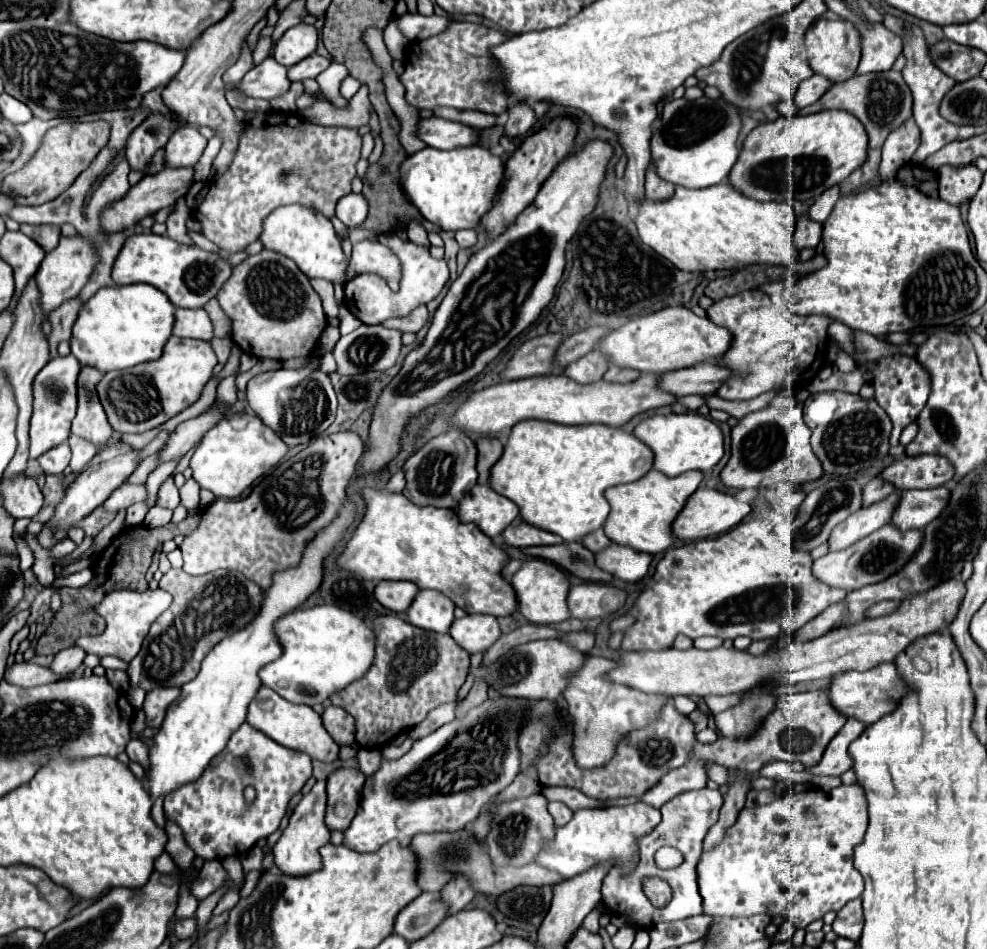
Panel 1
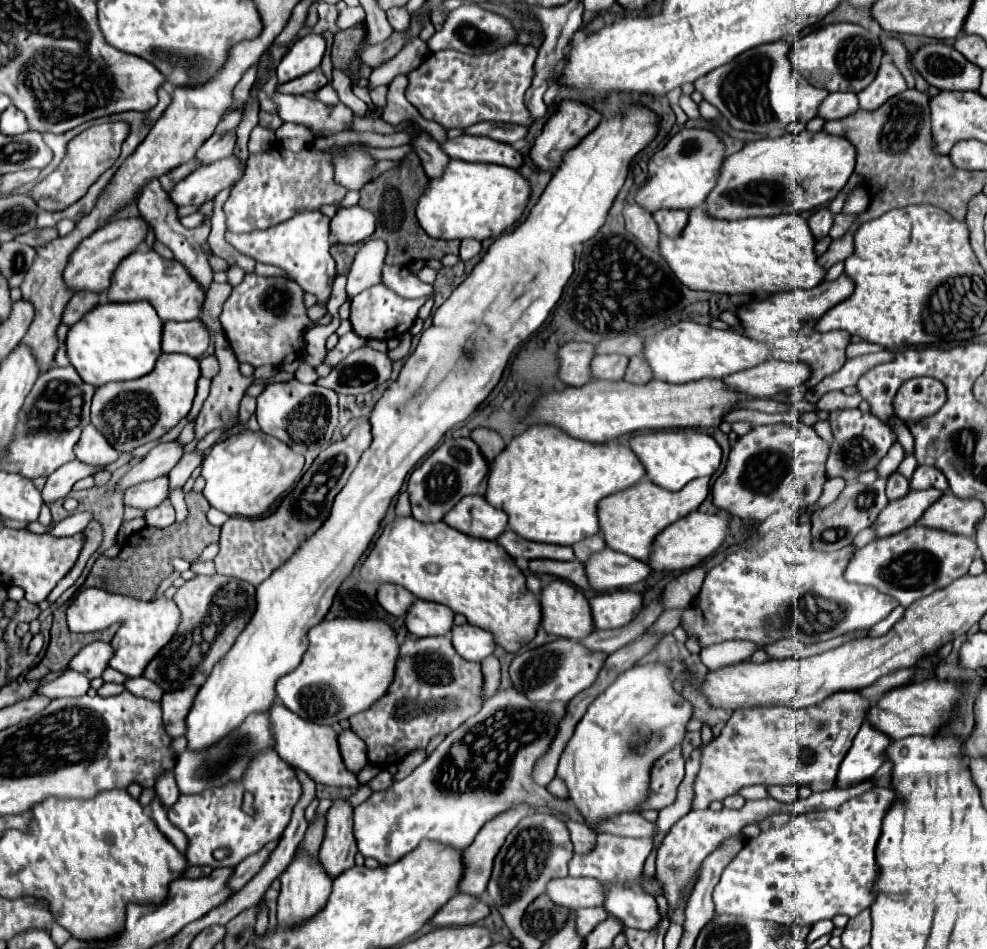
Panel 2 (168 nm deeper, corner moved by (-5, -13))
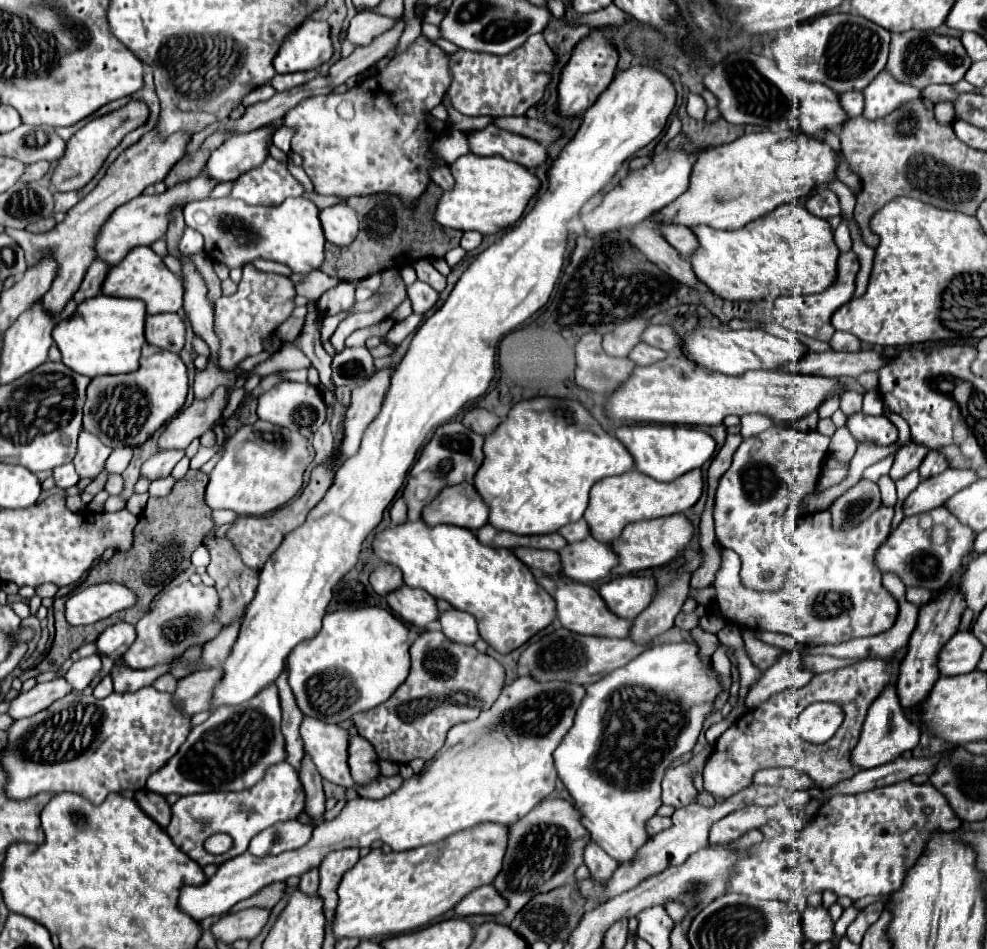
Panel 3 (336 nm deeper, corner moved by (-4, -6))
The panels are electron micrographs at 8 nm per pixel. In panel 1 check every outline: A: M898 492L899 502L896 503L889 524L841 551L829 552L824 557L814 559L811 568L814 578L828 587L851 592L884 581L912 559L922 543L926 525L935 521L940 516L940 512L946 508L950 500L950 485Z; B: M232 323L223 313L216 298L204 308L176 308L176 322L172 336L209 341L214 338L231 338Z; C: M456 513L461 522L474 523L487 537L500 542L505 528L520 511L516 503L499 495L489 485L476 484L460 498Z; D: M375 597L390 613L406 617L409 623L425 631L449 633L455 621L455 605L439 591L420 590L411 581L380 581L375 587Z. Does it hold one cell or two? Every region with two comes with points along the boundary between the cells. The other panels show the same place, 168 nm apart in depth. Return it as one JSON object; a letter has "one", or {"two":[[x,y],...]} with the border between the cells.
{"A":{"two":[[889,524],[905,530],[909,528],[920,528],[922,530]]},"B":{"two":[[202,308],[207,312],[211,320],[215,335]]},"C":"one","D":{"two":[[421,590],[413,598],[405,615]]}}

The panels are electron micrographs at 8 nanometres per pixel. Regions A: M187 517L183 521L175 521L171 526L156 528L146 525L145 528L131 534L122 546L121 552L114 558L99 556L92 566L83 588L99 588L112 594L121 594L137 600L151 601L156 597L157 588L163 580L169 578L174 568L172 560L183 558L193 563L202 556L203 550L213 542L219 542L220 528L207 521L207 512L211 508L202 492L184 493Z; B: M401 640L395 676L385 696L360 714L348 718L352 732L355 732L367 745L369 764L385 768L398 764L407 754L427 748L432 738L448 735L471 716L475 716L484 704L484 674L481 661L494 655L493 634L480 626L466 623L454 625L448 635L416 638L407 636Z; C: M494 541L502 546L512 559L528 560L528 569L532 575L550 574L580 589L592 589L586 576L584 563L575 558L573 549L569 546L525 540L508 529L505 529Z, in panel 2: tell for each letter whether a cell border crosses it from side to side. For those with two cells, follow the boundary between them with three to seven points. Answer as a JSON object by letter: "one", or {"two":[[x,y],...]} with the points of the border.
{"A":"one","B":{"two":[[449,634],[454,649],[463,658],[479,663]]},"C":{"two":[[575,559],[534,558],[528,560]]}}

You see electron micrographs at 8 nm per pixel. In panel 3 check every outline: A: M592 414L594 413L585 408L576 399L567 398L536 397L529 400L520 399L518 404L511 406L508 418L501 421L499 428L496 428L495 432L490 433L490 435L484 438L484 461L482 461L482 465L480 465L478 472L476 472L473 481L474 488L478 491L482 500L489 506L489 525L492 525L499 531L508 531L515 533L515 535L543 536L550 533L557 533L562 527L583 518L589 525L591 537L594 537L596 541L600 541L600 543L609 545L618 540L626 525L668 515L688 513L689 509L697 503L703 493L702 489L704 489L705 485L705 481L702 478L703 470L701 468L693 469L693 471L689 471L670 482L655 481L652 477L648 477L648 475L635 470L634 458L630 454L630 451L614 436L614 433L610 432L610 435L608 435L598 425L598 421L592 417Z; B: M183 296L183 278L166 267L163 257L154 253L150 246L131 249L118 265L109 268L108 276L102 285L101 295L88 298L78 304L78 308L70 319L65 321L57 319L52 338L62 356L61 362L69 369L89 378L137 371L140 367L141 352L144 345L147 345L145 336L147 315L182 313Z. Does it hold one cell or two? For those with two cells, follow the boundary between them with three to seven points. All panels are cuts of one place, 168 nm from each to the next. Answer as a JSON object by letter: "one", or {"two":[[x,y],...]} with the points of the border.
{"A":{"two":[[634,470],[601,478],[589,490],[588,503],[583,512],[583,517]]},"B":{"two":[[101,294],[139,298],[145,304],[147,314]]}}

